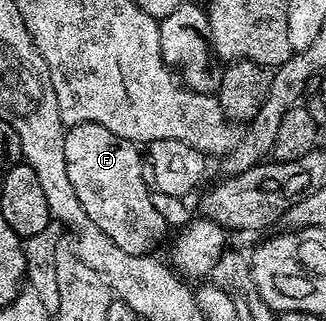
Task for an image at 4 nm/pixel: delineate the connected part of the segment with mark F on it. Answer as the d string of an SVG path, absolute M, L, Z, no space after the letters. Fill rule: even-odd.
M83 123L66 128L63 155L67 158L67 179L71 179L71 187L75 187L75 195L79 195L79 203L83 203L83 211L87 211L87 219L115 243L115 247L123 247L131 255L152 254L153 248L165 237L167 226L163 215L155 211L153 193L150 182L143 179L143 167L146 162L136 144L112 131L107 127L99 127L99 123Z

